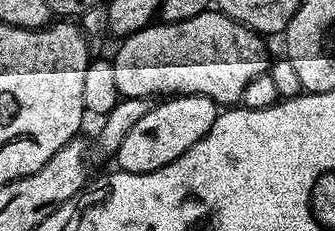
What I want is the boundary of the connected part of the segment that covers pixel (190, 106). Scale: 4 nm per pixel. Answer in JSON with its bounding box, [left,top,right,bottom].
[113,95,220,173]

